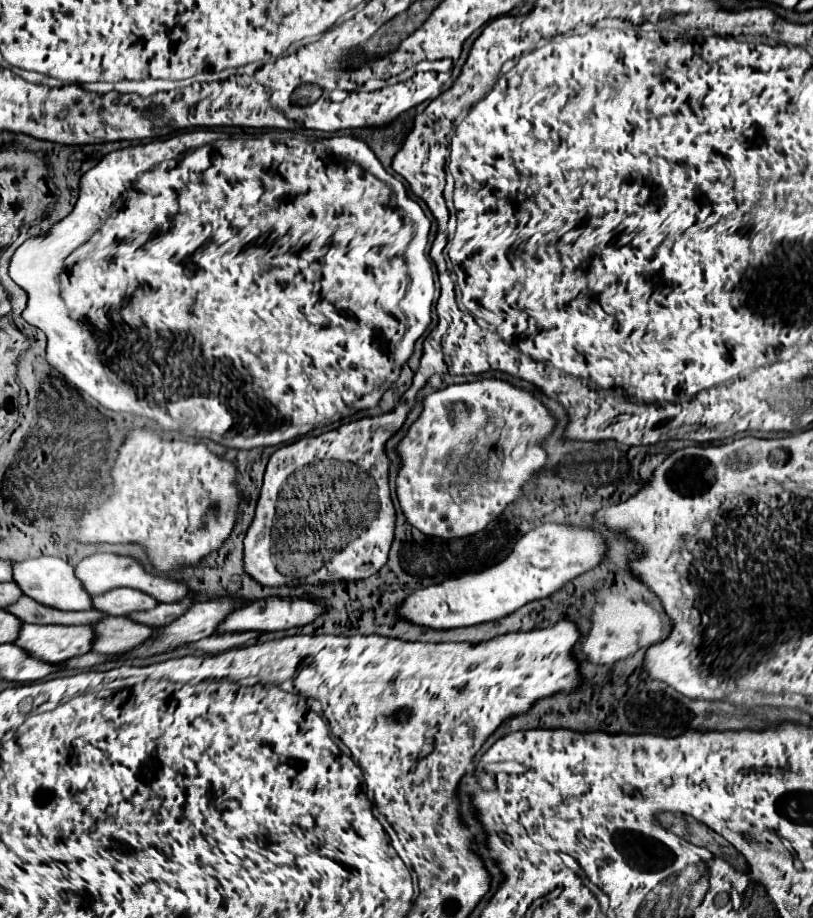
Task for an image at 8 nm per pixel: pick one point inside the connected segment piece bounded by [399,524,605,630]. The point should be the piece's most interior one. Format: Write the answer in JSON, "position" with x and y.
{"position":[544,559]}

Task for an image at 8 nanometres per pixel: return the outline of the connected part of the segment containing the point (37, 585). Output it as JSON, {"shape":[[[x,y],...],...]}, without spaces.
{"shape":[[[43,556],[43,558],[35,558],[35,560],[23,560],[23,562],[15,562],[15,578],[13,578],[19,588],[23,590],[23,594],[35,598],[37,602],[43,602],[51,608],[59,608],[59,610],[87,610],[93,604],[91,594],[85,590],[83,582],[79,582],[79,578],[75,576],[75,568],[61,560],[61,558],[51,558],[51,556]]]}

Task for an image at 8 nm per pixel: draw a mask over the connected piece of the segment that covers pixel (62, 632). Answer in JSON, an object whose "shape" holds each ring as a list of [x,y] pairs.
{"shape":[[[25,624],[23,634],[19,638],[19,646],[31,648],[31,654],[39,654],[39,658],[47,662],[65,662],[77,656],[83,656],[93,650],[95,628],[93,626],[63,626],[63,624]]]}

